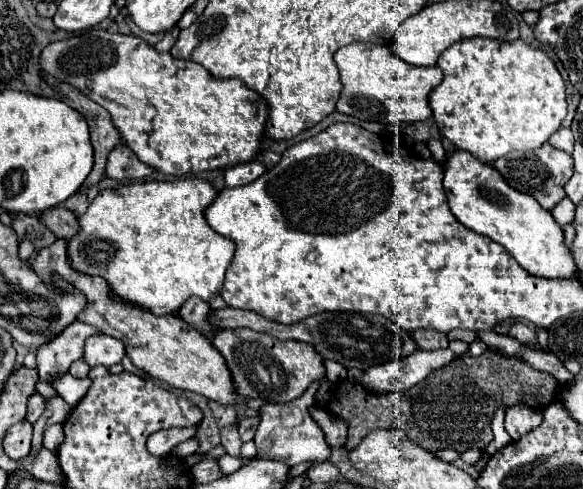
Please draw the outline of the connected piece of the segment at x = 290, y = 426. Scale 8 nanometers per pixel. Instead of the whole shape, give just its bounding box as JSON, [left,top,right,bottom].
[254,390,330,466]

